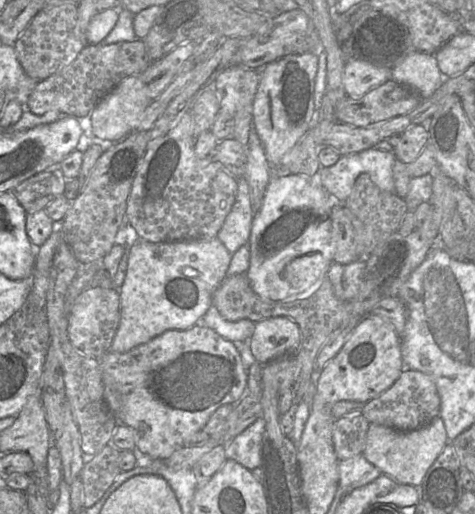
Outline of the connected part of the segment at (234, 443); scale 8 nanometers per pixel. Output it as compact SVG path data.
M262 416L224 445L226 458L235 460L249 470L260 467L265 430L266 421Z

